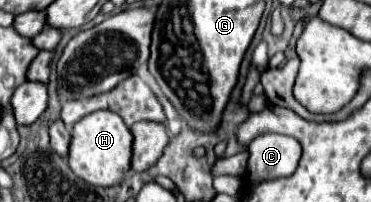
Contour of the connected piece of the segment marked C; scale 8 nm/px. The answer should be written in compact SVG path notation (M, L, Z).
M262 133L248 145L248 181L288 177L296 171L302 147L292 137Z

